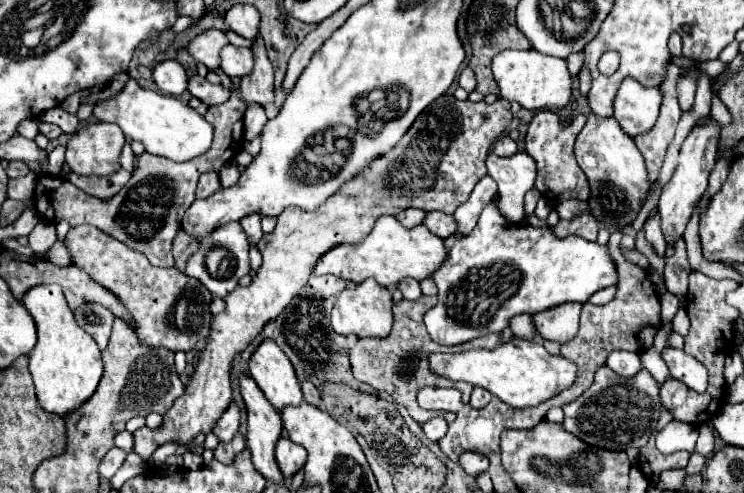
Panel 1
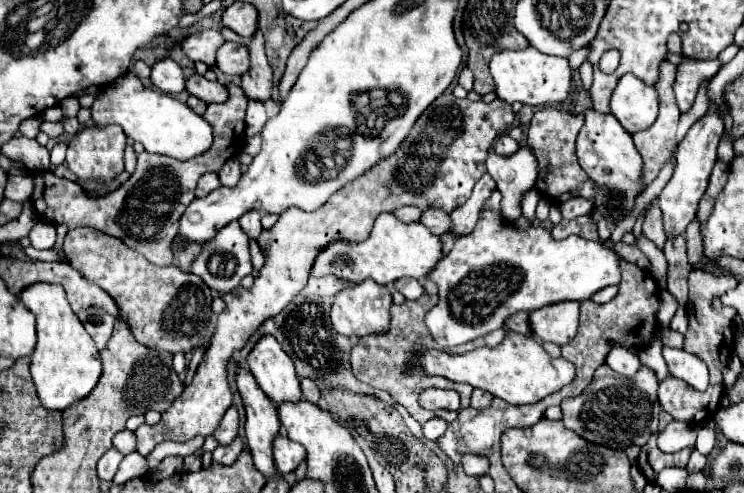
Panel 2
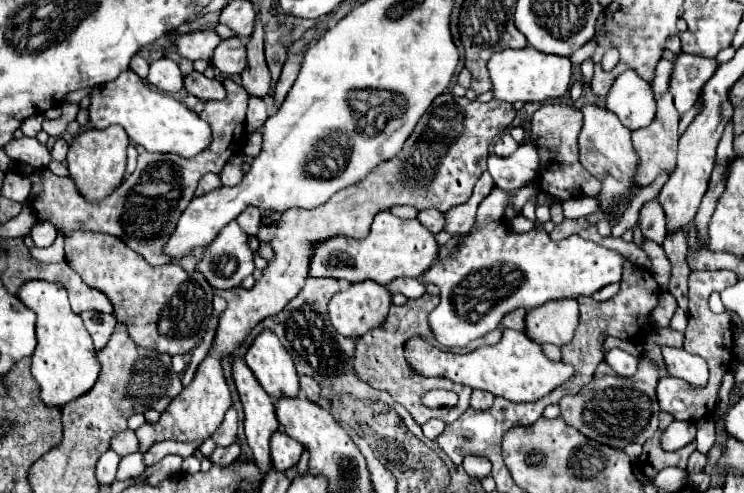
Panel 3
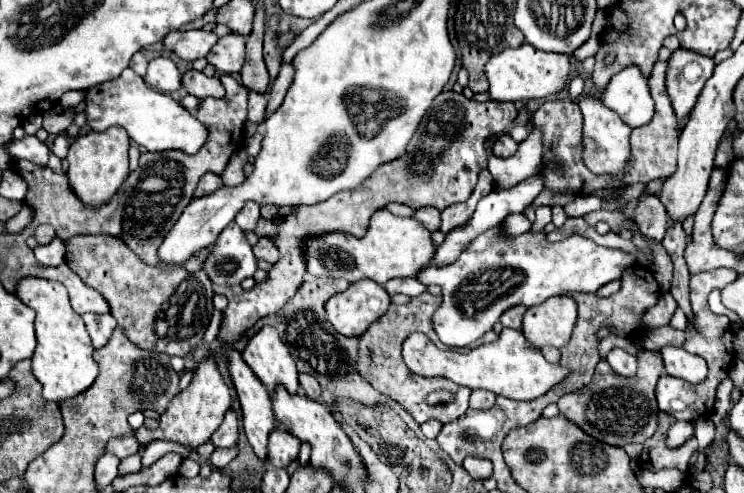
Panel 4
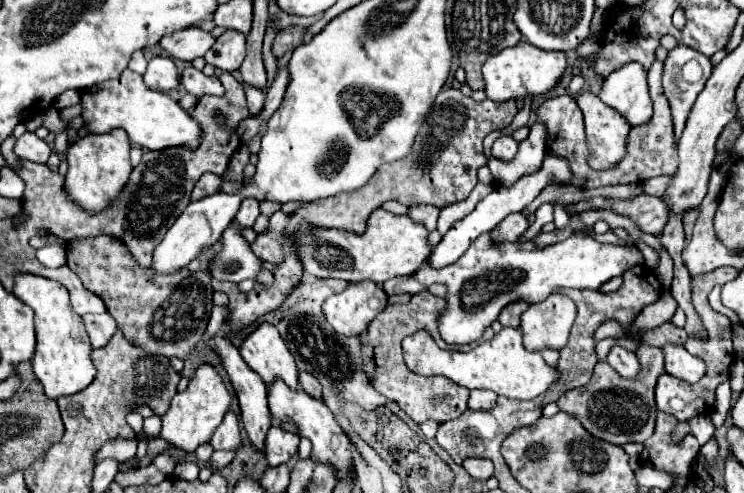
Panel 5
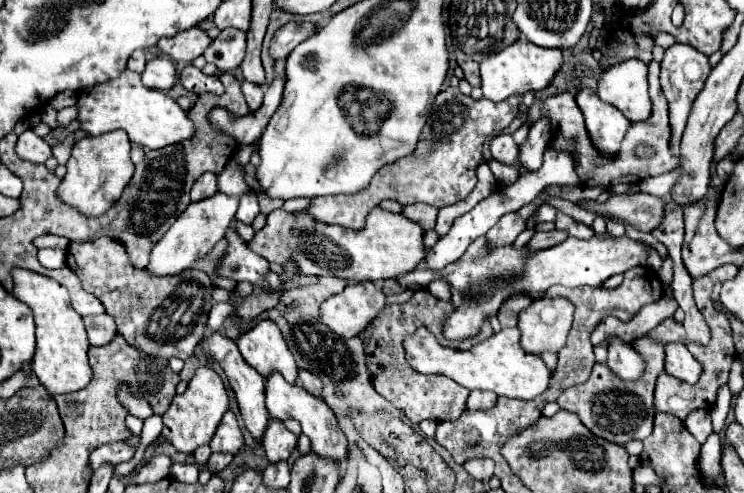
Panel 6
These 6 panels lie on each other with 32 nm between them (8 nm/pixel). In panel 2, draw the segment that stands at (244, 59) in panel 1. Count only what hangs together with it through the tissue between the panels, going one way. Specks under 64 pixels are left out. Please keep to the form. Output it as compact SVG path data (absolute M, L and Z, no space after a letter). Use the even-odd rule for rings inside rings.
M224 42L216 52L216 66L224 74L244 74L250 66L248 48L238 42Z

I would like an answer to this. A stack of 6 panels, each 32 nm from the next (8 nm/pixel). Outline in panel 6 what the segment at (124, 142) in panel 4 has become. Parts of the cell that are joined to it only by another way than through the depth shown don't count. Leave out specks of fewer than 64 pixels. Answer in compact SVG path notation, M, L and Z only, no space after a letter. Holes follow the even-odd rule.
M112 130L100 136L80 138L66 164L66 176L58 186L58 198L76 208L84 216L102 216L122 196L126 184L134 176L134 164L130 158L130 140L126 132Z

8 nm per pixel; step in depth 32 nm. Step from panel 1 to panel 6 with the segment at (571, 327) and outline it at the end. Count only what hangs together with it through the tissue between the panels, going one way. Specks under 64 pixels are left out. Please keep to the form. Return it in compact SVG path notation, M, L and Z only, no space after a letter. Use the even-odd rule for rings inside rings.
M564 298L534 300L518 314L520 344L530 354L560 352L572 326L572 302Z

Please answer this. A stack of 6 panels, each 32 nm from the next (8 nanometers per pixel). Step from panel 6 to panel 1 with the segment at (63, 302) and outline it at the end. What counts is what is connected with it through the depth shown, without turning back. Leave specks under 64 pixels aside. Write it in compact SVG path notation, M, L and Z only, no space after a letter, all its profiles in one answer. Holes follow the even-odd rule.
M40 284L24 294L24 306L34 316L38 344L30 352L30 374L36 386L36 396L46 412L64 416L88 400L102 376L102 358L96 342L76 322L64 292L58 284Z

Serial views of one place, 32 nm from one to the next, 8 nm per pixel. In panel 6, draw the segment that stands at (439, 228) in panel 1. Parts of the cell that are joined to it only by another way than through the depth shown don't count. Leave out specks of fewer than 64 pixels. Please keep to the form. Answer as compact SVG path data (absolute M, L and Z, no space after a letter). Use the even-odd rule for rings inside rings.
M408 204L408 206L404 206L402 214L404 214L408 220L420 224L424 230L432 230L434 224L436 224L436 214L438 214L438 210L432 208L432 206L428 206L428 204Z

